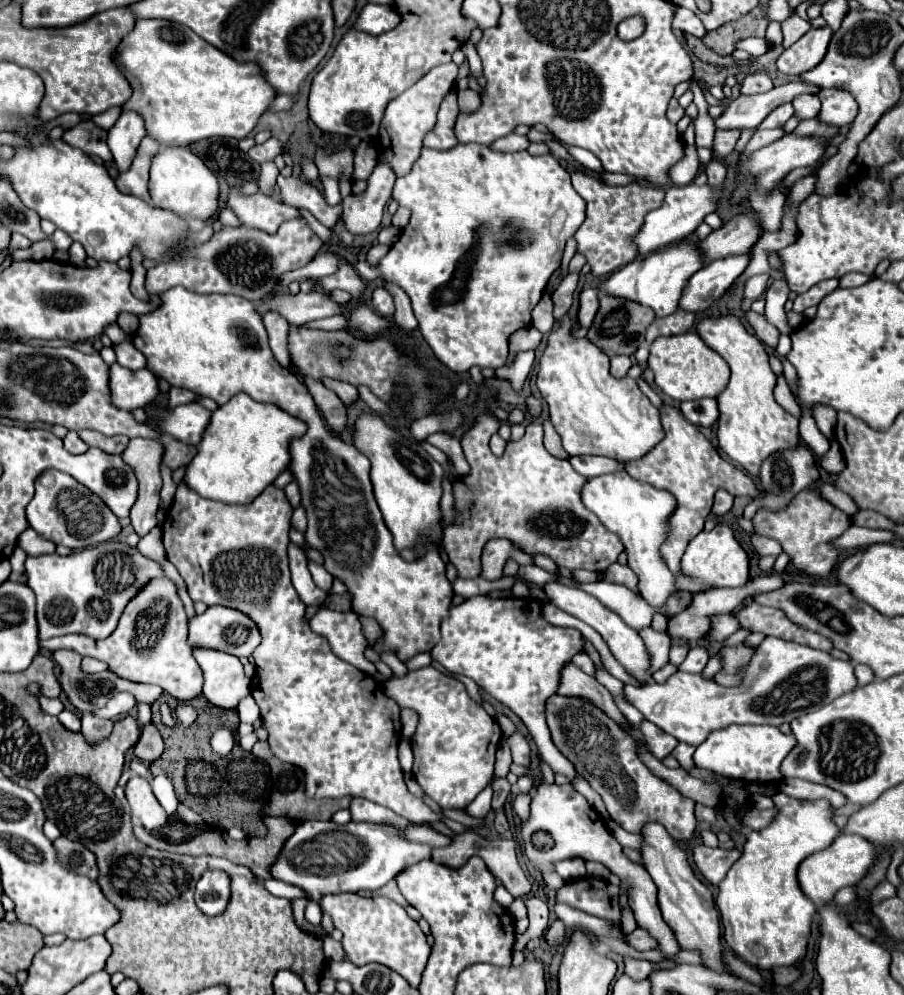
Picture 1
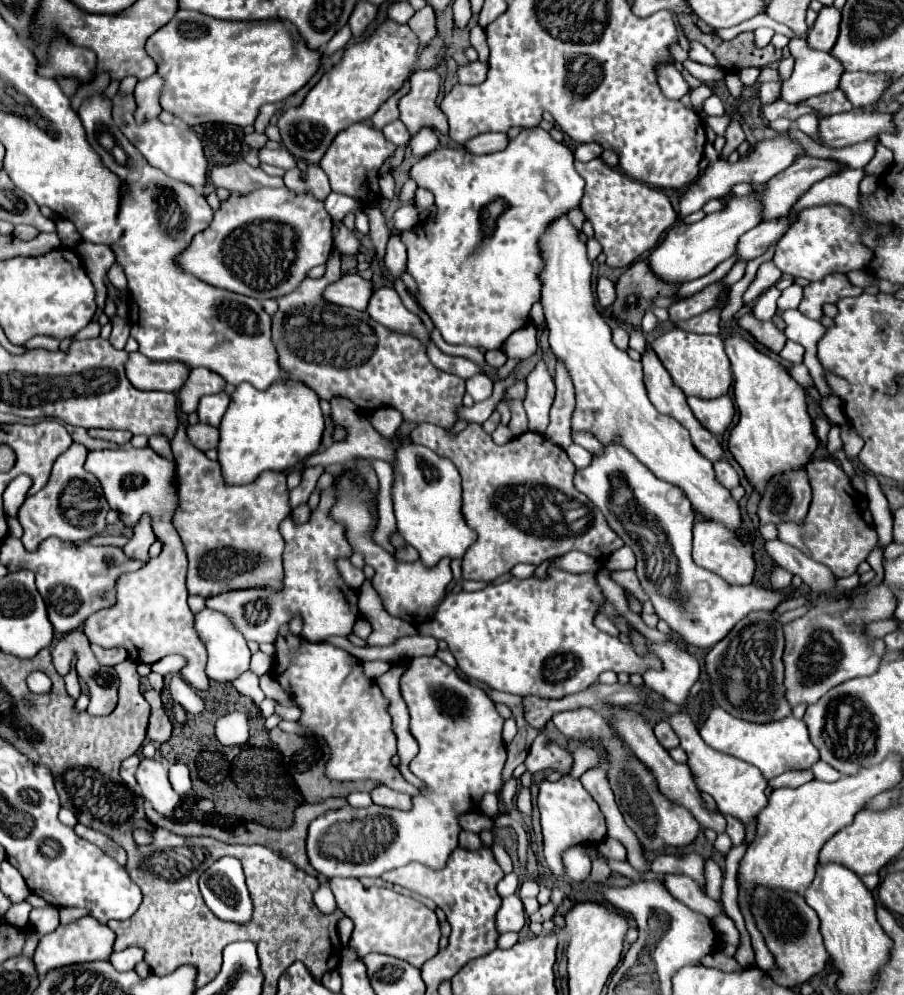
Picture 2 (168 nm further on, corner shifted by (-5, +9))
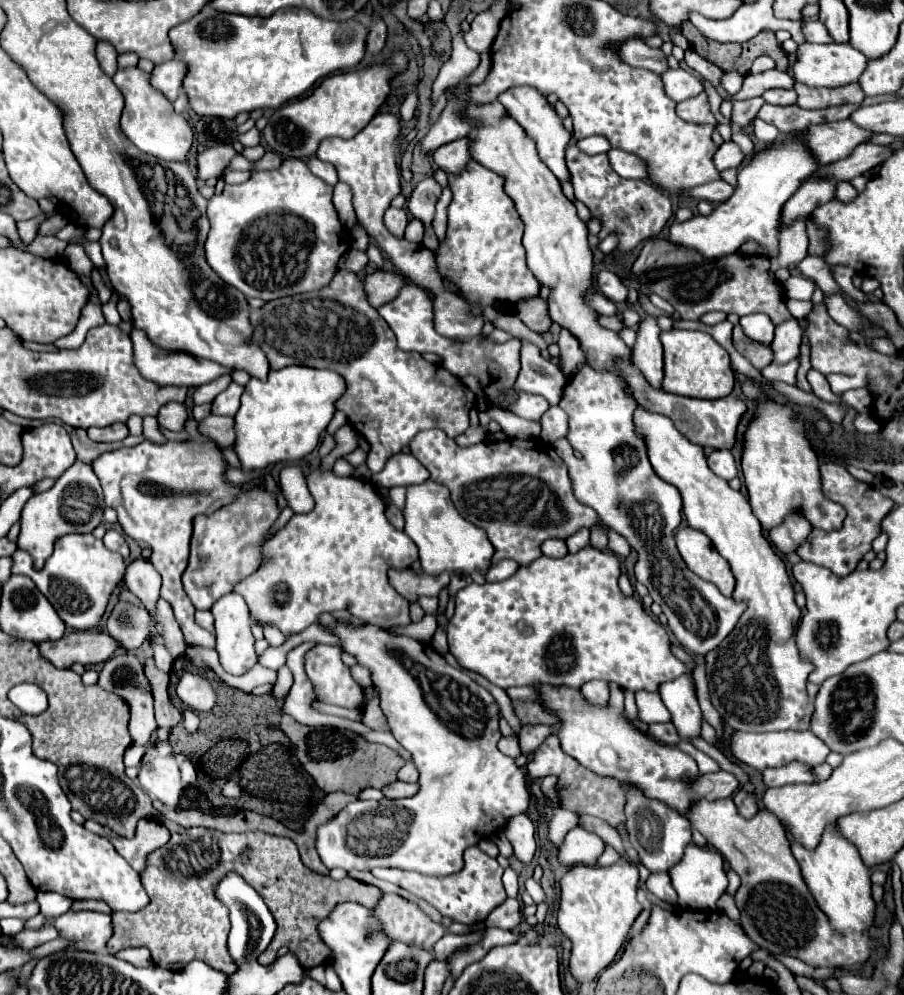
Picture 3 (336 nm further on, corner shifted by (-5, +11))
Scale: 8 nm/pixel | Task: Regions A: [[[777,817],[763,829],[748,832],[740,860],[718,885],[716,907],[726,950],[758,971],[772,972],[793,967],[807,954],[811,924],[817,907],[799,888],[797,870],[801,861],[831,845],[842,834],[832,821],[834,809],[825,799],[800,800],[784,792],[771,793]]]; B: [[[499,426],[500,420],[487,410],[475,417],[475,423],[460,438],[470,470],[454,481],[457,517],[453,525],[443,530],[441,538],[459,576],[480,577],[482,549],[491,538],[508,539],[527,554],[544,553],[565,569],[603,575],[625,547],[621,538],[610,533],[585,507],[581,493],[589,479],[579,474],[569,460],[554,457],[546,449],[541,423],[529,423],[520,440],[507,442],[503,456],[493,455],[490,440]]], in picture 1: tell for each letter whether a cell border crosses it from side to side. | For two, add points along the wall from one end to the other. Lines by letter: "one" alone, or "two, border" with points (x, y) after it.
A: one
B: one

